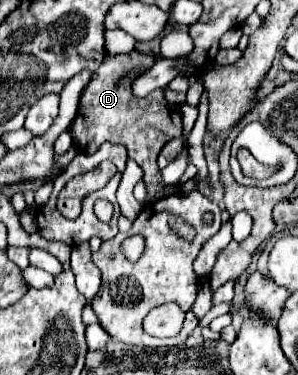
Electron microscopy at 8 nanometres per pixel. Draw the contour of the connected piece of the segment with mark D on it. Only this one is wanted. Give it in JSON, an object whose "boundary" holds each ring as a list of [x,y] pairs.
{"boundary":[[[127,53],[127,55],[107,55],[101,63],[101,67],[93,73],[93,79],[89,81],[89,87],[81,91],[81,107],[77,109],[77,115],[71,125],[71,137],[75,147],[81,153],[95,153],[105,141],[125,145],[129,159],[137,161],[143,169],[143,181],[147,187],[149,199],[161,199],[167,185],[161,183],[161,171],[157,167],[157,155],[161,147],[171,141],[173,137],[181,137],[183,125],[181,125],[181,111],[177,105],[169,105],[169,101],[163,95],[163,89],[153,91],[151,95],[137,99],[131,91],[133,79],[129,79],[131,71],[137,71],[137,77],[147,73],[155,65],[153,55],[143,53]]]}

